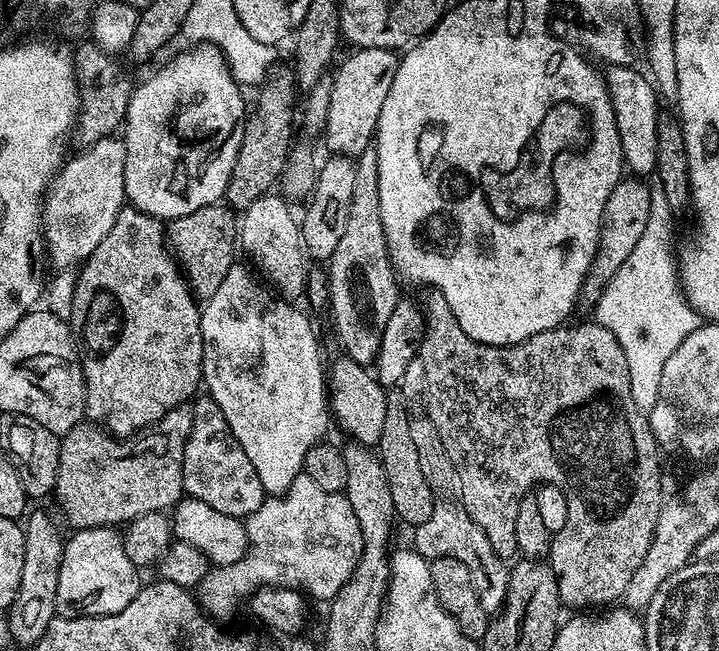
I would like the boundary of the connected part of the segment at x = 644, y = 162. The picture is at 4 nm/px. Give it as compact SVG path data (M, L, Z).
M614 64L607 71L603 73L603 78L608 84L610 102L614 106L614 122L618 122L618 138L622 138L625 169L636 178L648 178L648 175L651 177L656 170L658 118L662 111L662 104L653 81L645 73L644 77L636 66Z

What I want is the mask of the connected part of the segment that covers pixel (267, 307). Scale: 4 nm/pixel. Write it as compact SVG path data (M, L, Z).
M240 266L232 267L226 274L226 278L222 278L222 286L218 286L218 290L214 290L212 297L203 305L200 313L200 325L202 326L202 384L207 395L211 396L212 401L218 406L218 410L222 410L222 418L226 418L238 446L242 446L242 450L246 450L246 458L250 458L250 462L254 462L254 470L258 470L258 482L262 482L265 493L268 496L282 496L290 490L290 482L294 482L294 478L303 473L304 459L309 450L325 439L324 431L328 428L328 422L330 424L330 396L329 386L326 383L326 364L320 361L320 344L316 341L316 332L312 329L307 314L299 312L295 303L273 294L252 272L251 274Z

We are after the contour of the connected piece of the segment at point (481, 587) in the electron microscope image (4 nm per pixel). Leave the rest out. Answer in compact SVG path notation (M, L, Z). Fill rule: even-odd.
M417 415L410 426L410 435L414 446L418 446L418 463L422 466L422 475L432 491L434 498L434 514L426 518L426 522L415 525L415 551L425 560L431 562L439 556L458 558L466 570L470 570L470 582L474 582L474 590L478 590L478 602L482 602L482 610L489 614L499 613L507 594L509 565L498 554L494 554L494 546L490 546L490 538L482 534L482 530L466 514L460 505L460 483L456 471L448 460L442 446L442 438L438 438L438 430L428 421L427 415Z

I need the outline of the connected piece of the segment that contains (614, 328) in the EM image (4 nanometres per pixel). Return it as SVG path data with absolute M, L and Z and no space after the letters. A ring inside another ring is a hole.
M653 190L650 194L650 219L646 222L646 230L642 230L642 238L638 238L634 250L630 250L630 258L626 258L626 262L622 262L622 266L618 266L618 274L614 274L614 278L608 280L608 285L602 290L602 298L594 305L594 312L596 312L596 316L594 316L595 323L606 326L606 330L610 330L610 334L614 334L614 338L618 340L618 346L622 346L622 350L626 354L626 367L630 370L630 391L636 406L645 412L649 412L659 399L662 366L665 365L666 358L668 358L674 350L677 350L678 346L680 346L690 334L694 333L694 330L702 323L702 317L688 305L688 300L684 296L684 291L680 288L678 256L674 251L674 244L672 248L672 219L674 219L674 213L670 206L670 202L666 202L666 194L659 190Z

